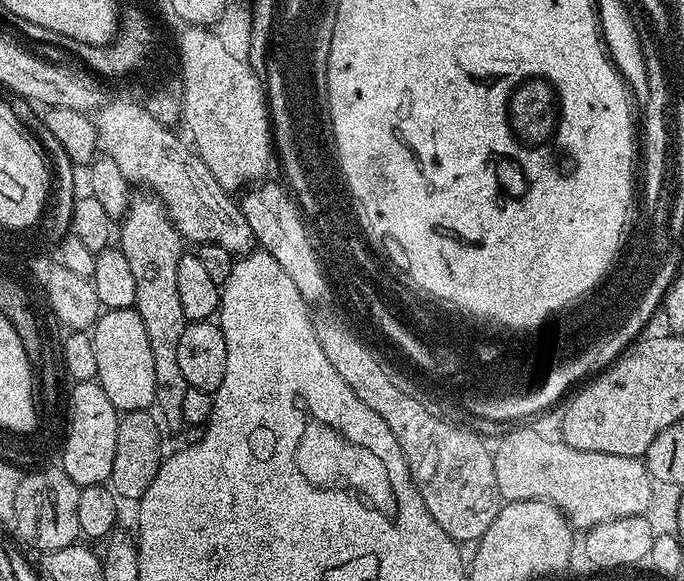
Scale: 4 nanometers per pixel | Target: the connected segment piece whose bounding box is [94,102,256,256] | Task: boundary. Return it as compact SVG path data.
M134 102L107 104L94 118L101 149L117 162L128 182L134 186L145 182L187 241L216 243L234 256L249 255L256 246L253 230L239 203L218 184L202 157L193 149L178 148L177 136L144 107Z

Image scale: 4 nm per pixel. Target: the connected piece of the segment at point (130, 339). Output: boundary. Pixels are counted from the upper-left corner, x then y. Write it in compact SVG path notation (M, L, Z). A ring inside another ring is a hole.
M135 307L109 308L101 311L96 317L94 327L90 332L94 354L98 358L96 380L100 389L110 398L117 413L151 409L156 403L156 383L154 382L154 354L150 354L150 338L146 338L146 326L142 326L142 318L137 314Z

